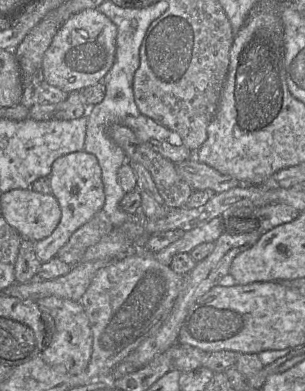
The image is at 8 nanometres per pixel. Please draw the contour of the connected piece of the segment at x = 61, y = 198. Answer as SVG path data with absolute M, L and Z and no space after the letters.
M78 151L59 157L52 164L49 181L51 194L56 198L61 210L61 219L50 236L34 244L35 253L41 263L57 256L71 235L100 211L105 202L102 172L93 154Z

